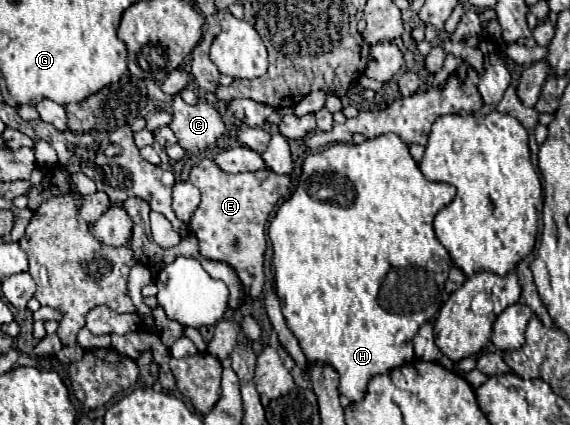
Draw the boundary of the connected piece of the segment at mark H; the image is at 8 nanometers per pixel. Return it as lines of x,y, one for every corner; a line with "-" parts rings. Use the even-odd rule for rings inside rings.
388,133
388,135
380,135
376,139
368,139
360,145
332,143
326,149
308,155
302,163
302,173
300,173
300,179
298,179
298,187
294,189
294,193
286,201
280,203
274,219
270,221
268,237
270,237
272,247
274,247
272,263
274,263
276,293
278,293
280,305
282,305
284,319
288,321
288,327
296,335
296,339
298,339
298,343
300,343
300,347
302,347
308,361
312,361
312,363
314,361
324,361
324,363
332,365
338,371
338,375
340,375
338,389
350,401
360,401
364,397
364,389
366,389
370,377
380,375
380,373
388,373
388,371
392,371
392,369
396,369
396,367
400,367
400,365
414,359
412,339
414,339
416,331
420,329
422,323
432,321
438,315
442,303
446,301
444,283
448,279
448,269
452,267
452,261
450,261
448,251
442,247
442,243
434,235
432,219
444,205
448,205
452,201
454,195
456,195
454,185
428,181
422,175
418,163
408,153
408,145
398,135

